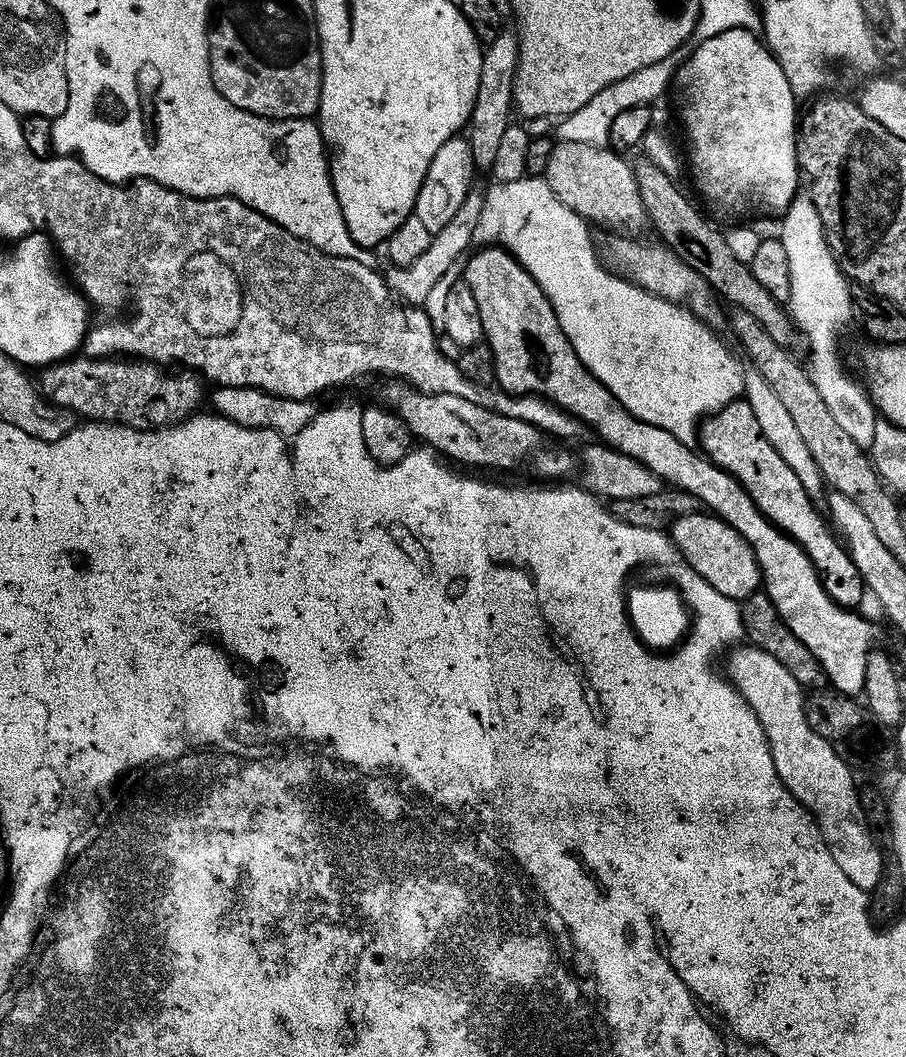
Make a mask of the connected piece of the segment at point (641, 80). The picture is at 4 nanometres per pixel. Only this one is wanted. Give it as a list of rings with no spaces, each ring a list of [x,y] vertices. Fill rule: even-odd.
[[[667,56],[642,70],[634,70],[634,74],[606,86],[606,90],[598,90],[598,94],[594,94],[594,98],[590,98],[590,102],[586,102],[586,106],[582,106],[582,110],[574,110],[574,114],[563,117],[555,125],[555,135],[562,140],[607,145],[608,131],[610,125],[614,123],[616,115],[622,114],[622,110],[630,110],[630,106],[651,105],[652,100],[658,99],[667,90],[668,84],[670,88],[670,81],[674,76],[673,62],[673,57]]]

